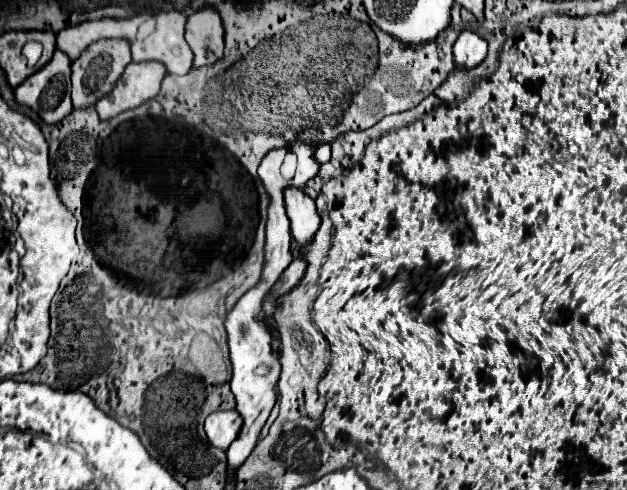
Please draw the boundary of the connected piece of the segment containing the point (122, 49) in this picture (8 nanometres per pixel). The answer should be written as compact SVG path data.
M99 40L97 44L89 46L73 64L71 64L71 100L73 100L73 108L89 108L95 106L95 102L103 96L107 96L117 80L123 76L125 66L131 62L131 52L129 52L129 44L121 42L121 40Z

